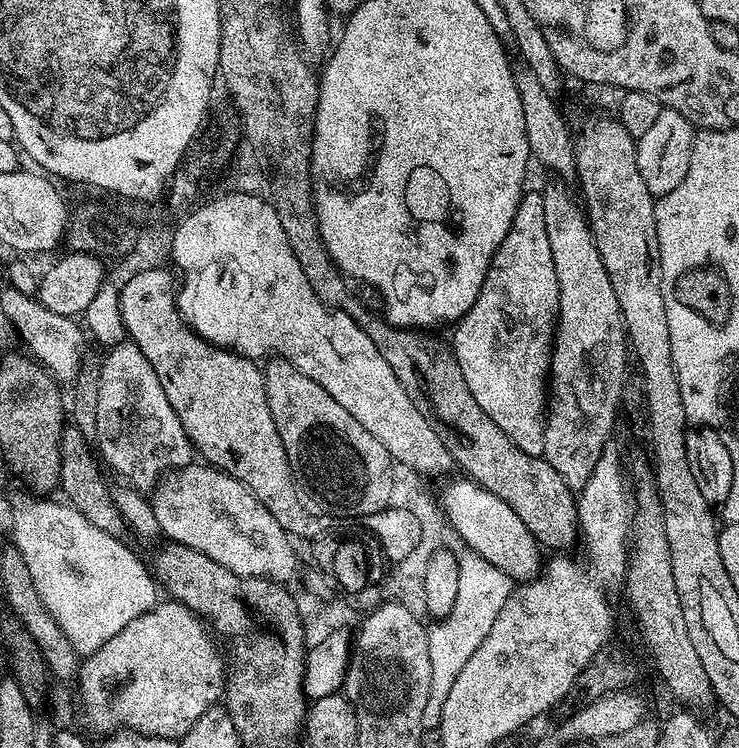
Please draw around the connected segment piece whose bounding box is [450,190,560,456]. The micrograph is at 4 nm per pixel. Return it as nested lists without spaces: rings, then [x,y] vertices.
[[[525,191],[518,202],[514,222],[502,238],[502,246],[494,254],[488,267],[482,290],[461,320],[451,329],[452,353],[462,366],[462,378],[470,386],[470,394],[478,401],[478,406],[494,418],[498,430],[531,456],[543,456],[546,446],[546,413],[550,391],[550,369],[552,366],[552,345],[556,335],[556,322],[560,314],[560,295],[558,294],[558,274],[554,270],[554,254],[550,254],[550,237],[546,235],[546,206],[542,206],[543,191]]]

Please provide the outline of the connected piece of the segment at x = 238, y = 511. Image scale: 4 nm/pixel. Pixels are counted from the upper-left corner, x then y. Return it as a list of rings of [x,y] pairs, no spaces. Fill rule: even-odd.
[[[193,462],[165,475],[156,485],[150,499],[160,531],[165,537],[168,535],[167,539],[171,543],[190,546],[190,550],[198,550],[206,554],[206,558],[214,558],[218,566],[226,566],[226,570],[239,576],[266,578],[276,584],[291,585],[291,580],[296,576],[293,541],[288,533],[282,530],[282,526],[278,526],[274,514],[270,514],[270,510],[266,510],[266,506],[262,506],[262,502],[254,498],[252,491],[230,474],[219,472],[217,468],[204,462]]]

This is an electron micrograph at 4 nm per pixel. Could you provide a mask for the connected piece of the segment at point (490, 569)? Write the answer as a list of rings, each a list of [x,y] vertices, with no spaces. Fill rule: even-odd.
[[[486,559],[480,560],[480,576],[458,576],[458,595],[454,598],[454,606],[450,614],[435,621],[436,625],[428,628],[428,645],[430,646],[430,698],[426,698],[426,710],[422,710],[424,728],[436,730],[440,727],[442,706],[450,694],[450,686],[454,686],[462,666],[466,666],[470,645],[475,646],[490,634],[490,626],[494,626],[494,618],[498,618],[498,610],[510,598],[514,581],[505,573],[496,576],[496,568]]]

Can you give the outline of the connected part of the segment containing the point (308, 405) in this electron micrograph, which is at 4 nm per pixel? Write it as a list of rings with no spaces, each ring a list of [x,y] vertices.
[[[272,358],[263,365],[266,382],[266,398],[270,402],[270,414],[274,414],[274,426],[278,426],[278,438],[282,438],[282,446],[286,450],[286,458],[290,462],[292,481],[300,499],[309,509],[317,513],[329,512],[332,516],[361,518],[378,514],[390,504],[392,455],[366,430],[344,407],[338,406],[314,378],[306,378],[302,370],[290,366],[290,362]]]

